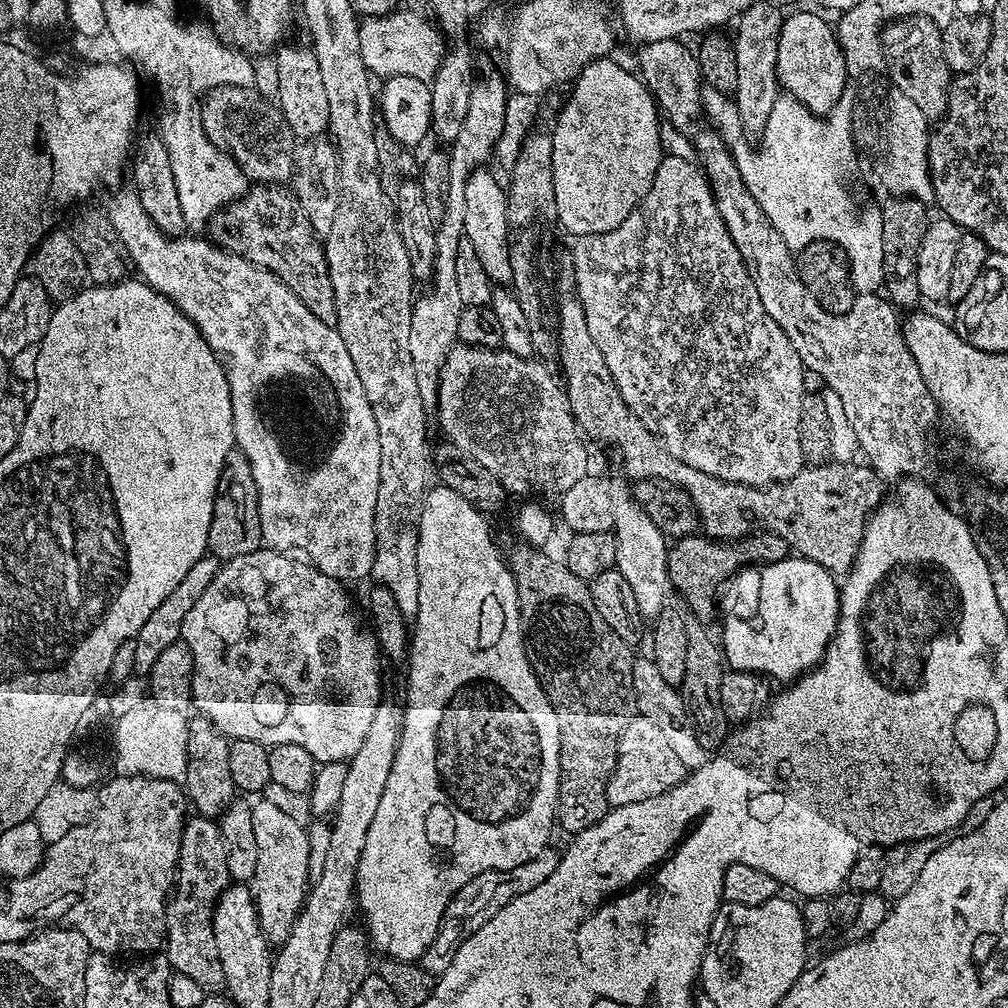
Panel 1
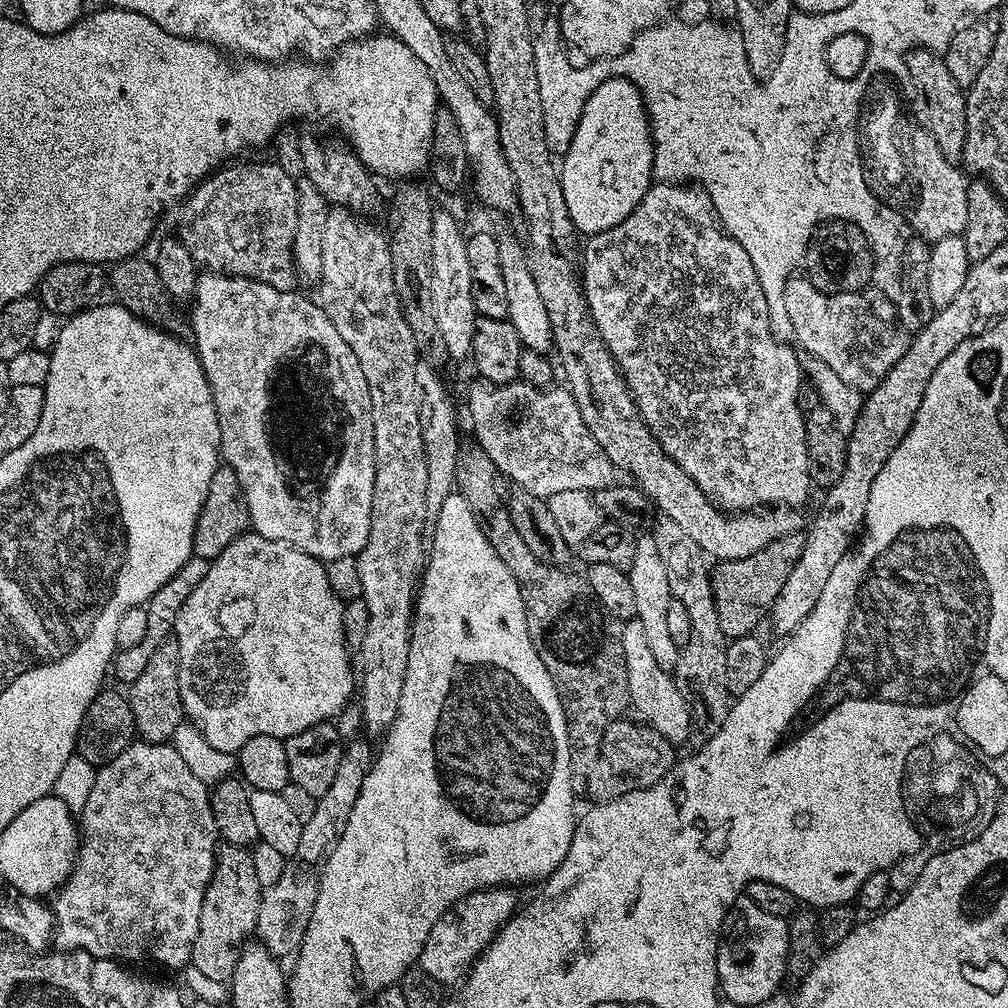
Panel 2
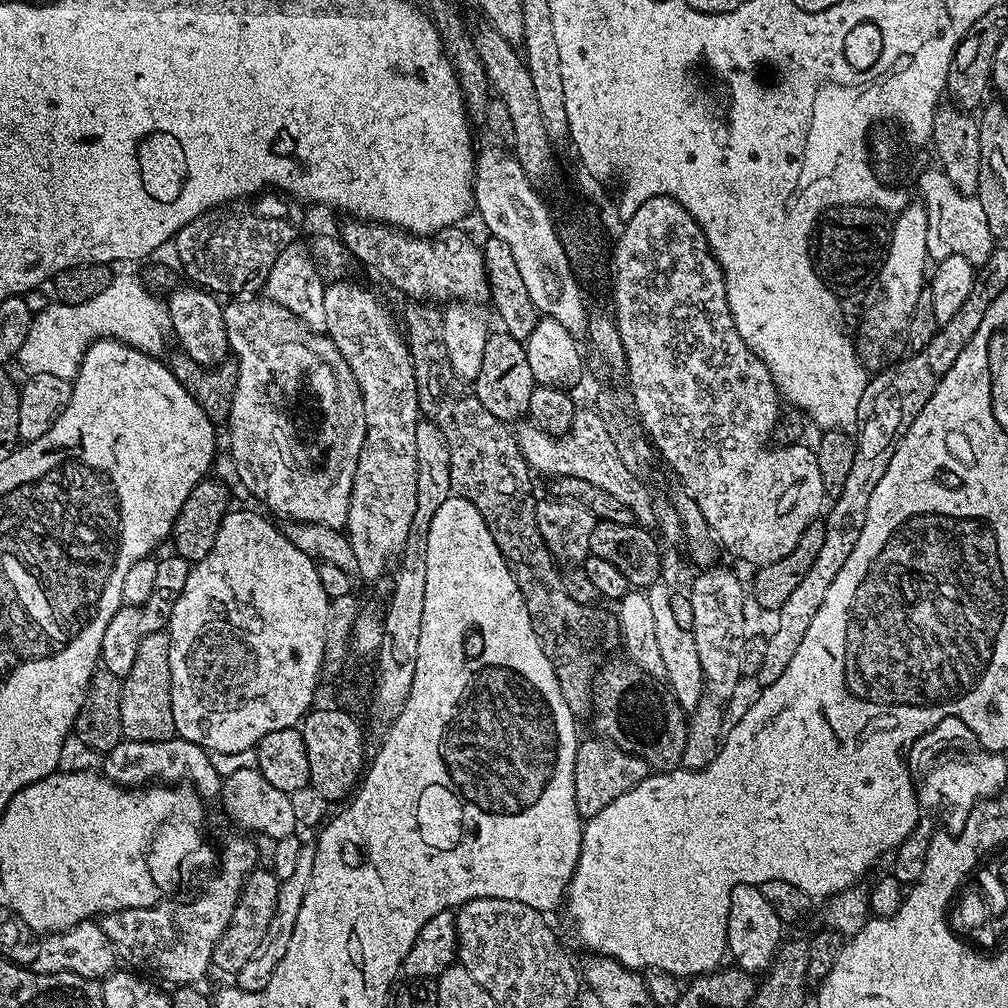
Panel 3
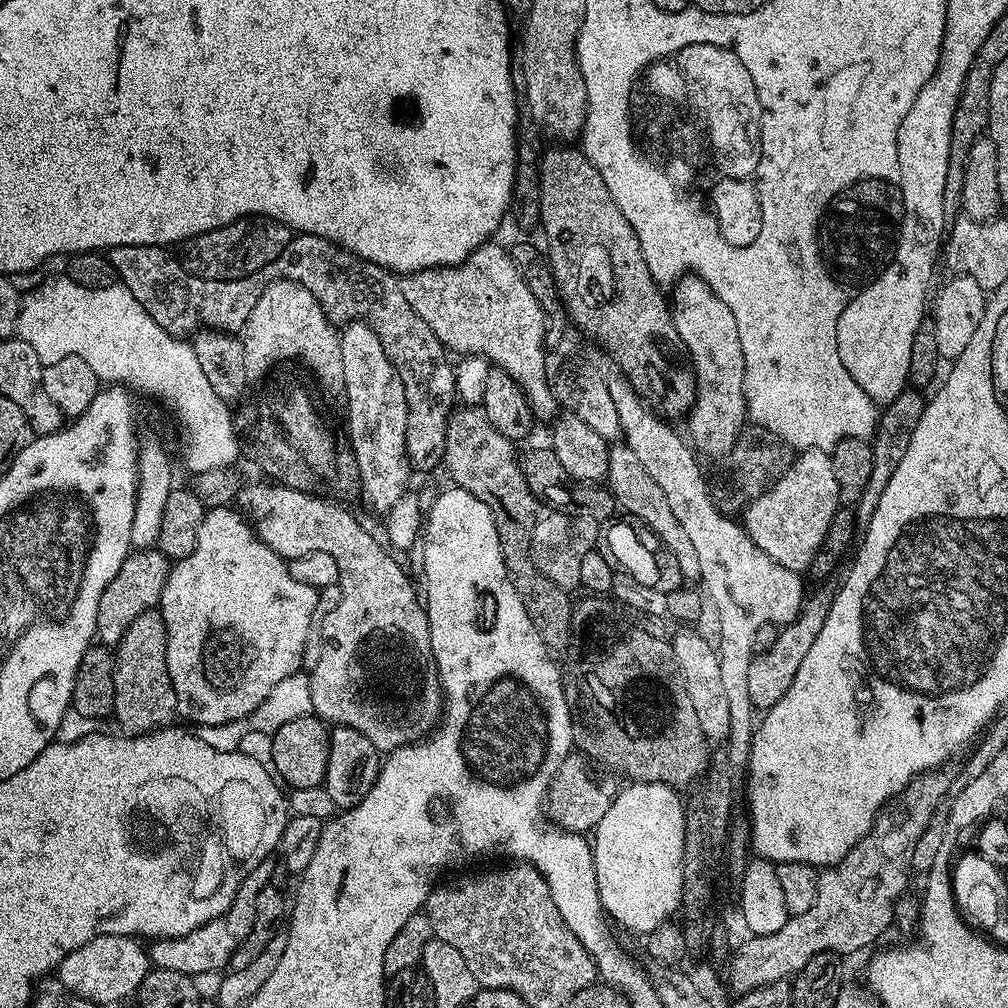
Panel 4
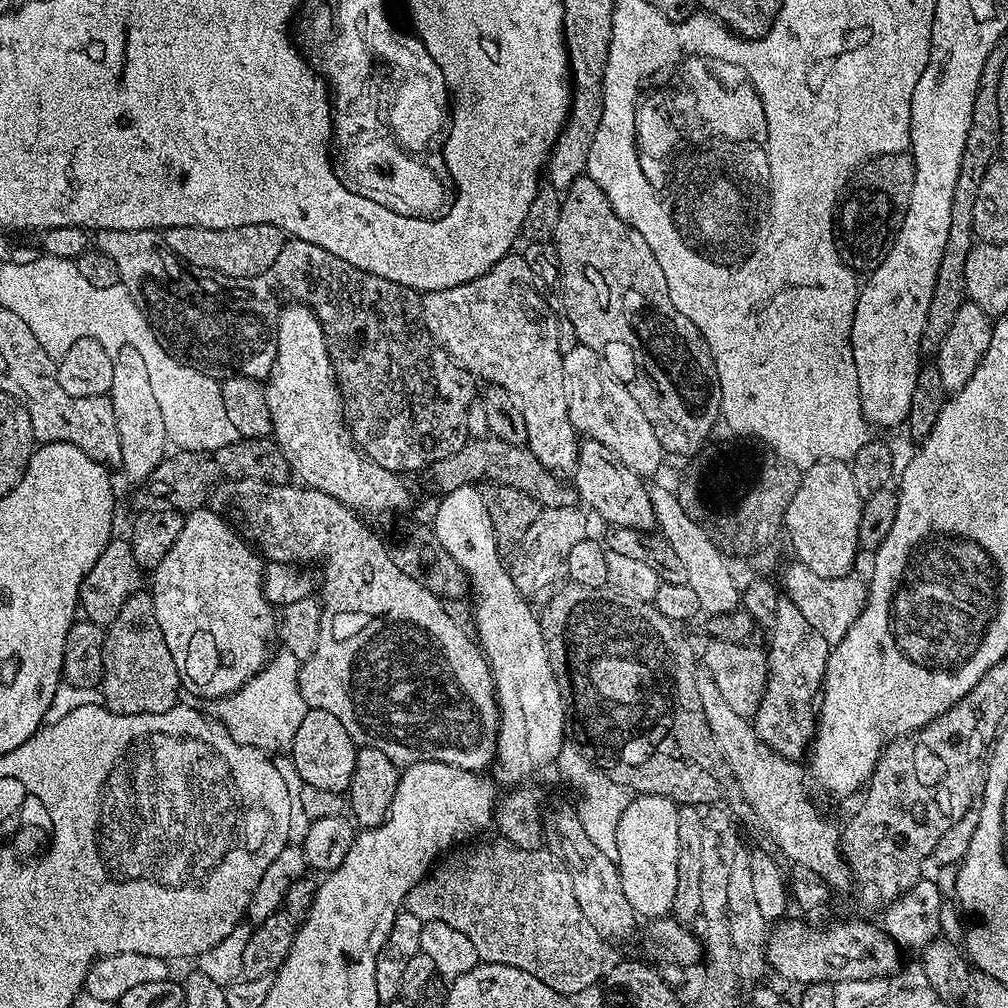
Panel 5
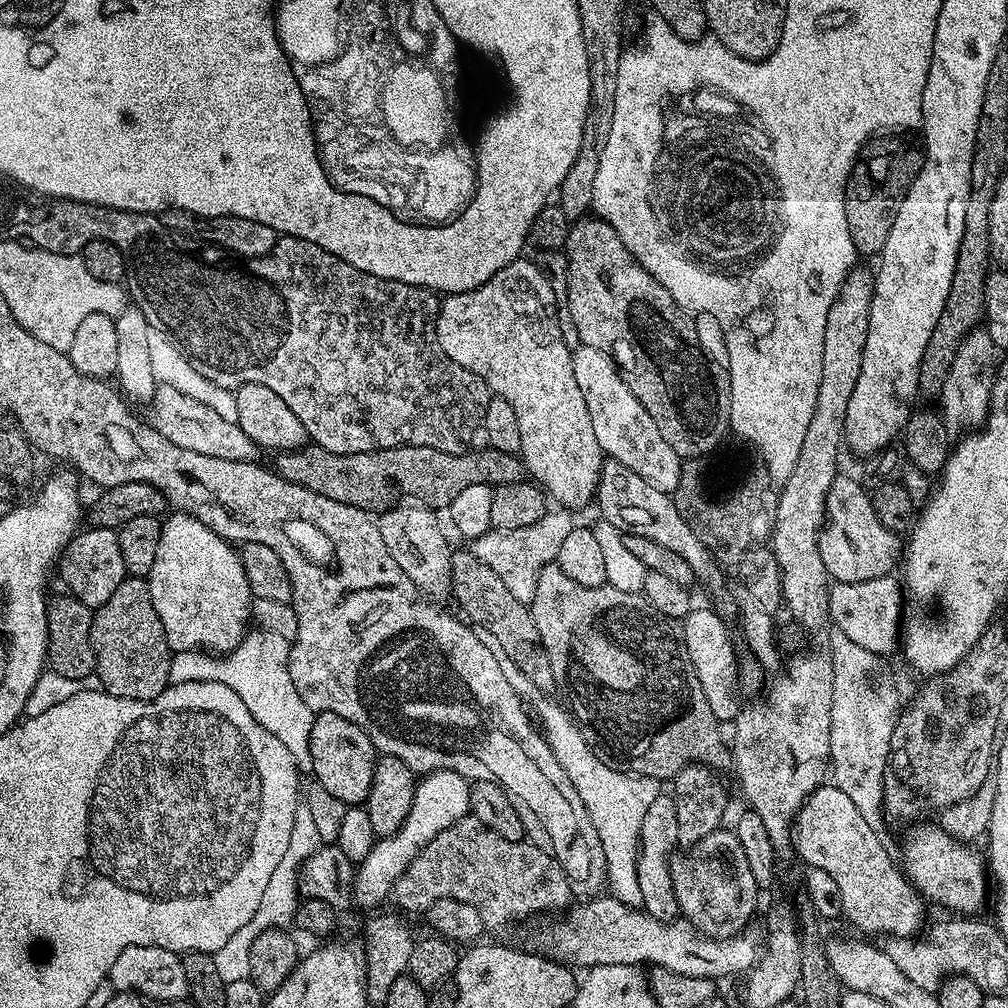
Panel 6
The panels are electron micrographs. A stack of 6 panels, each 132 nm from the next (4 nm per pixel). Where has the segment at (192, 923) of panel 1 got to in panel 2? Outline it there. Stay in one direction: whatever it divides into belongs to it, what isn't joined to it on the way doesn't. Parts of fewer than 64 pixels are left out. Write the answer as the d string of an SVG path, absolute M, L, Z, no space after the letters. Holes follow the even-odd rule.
M224 844L217 851L216 869L210 878L208 889L204 891L202 914L190 961L198 966L198 970L202 970L202 974L214 978L214 982L227 985L231 981L238 966L240 950L249 943L256 931L261 895L262 889L258 882L258 873L254 871L251 851L236 848L233 844Z

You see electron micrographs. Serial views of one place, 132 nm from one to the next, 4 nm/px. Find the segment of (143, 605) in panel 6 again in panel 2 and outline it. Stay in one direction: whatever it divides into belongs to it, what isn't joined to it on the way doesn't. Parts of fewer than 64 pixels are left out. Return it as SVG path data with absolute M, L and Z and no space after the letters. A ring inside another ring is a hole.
M169 638L150 654L150 662L142 674L130 685L127 693L130 710L134 714L137 737L146 744L167 744L173 739L180 724L185 723L184 707L178 690L178 646Z

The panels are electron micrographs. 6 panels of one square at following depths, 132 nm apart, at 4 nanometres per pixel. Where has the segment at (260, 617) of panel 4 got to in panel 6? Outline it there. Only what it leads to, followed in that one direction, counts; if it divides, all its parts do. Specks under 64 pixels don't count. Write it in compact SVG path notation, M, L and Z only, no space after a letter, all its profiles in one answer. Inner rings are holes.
M176 510L161 523L154 566L146 579L173 653L199 649L227 654L244 641L252 620L254 597L239 551L198 518Z

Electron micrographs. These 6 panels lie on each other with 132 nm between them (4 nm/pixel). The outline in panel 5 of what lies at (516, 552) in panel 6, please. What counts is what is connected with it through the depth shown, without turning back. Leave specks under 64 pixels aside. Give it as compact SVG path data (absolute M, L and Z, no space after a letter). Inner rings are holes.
M579 507L574 508L541 508L538 518L534 518L534 526L526 530L522 547L524 553L517 558L513 564L510 564L512 581L518 591L521 592L533 605L547 605L548 600L558 591L561 591L562 585L568 580L568 563L570 562L570 550L578 542L582 542L589 535L588 520L580 513Z

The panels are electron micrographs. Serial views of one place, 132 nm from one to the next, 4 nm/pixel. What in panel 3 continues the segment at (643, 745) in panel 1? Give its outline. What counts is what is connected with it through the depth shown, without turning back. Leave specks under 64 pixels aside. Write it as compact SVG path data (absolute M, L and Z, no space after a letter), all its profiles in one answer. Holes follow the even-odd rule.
M593 739L577 743L574 762L574 802L584 818L598 814L598 810L610 806L614 798L626 794L626 790L638 786L650 775L650 767L642 757L622 750L612 740Z

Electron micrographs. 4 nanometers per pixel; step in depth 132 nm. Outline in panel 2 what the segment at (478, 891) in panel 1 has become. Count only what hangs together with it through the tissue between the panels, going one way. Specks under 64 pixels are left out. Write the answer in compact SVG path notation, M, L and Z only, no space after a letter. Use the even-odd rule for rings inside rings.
M512 886L483 888L480 892L472 892L466 898L454 902L454 906L450 906L446 914L442 914L438 922L434 922L434 930L430 930L422 946L418 961L419 971L430 974L430 978L434 978L434 982L441 986L456 983L459 985L475 964L477 956L488 947L496 933L516 915L516 892L517 889Z

